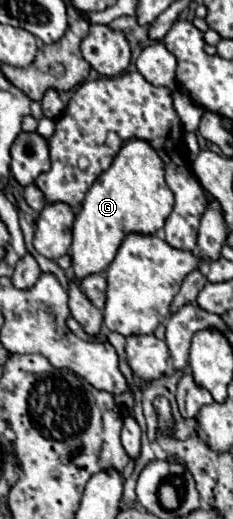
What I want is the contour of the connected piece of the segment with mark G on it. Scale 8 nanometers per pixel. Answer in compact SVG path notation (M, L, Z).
M129 140L129 144L125 144L115 156L111 168L95 180L73 224L69 256L77 280L107 270L115 260L121 242L129 234L149 236L165 226L165 220L173 212L173 192L169 192L163 174L163 164L157 152L153 152L143 140Z

